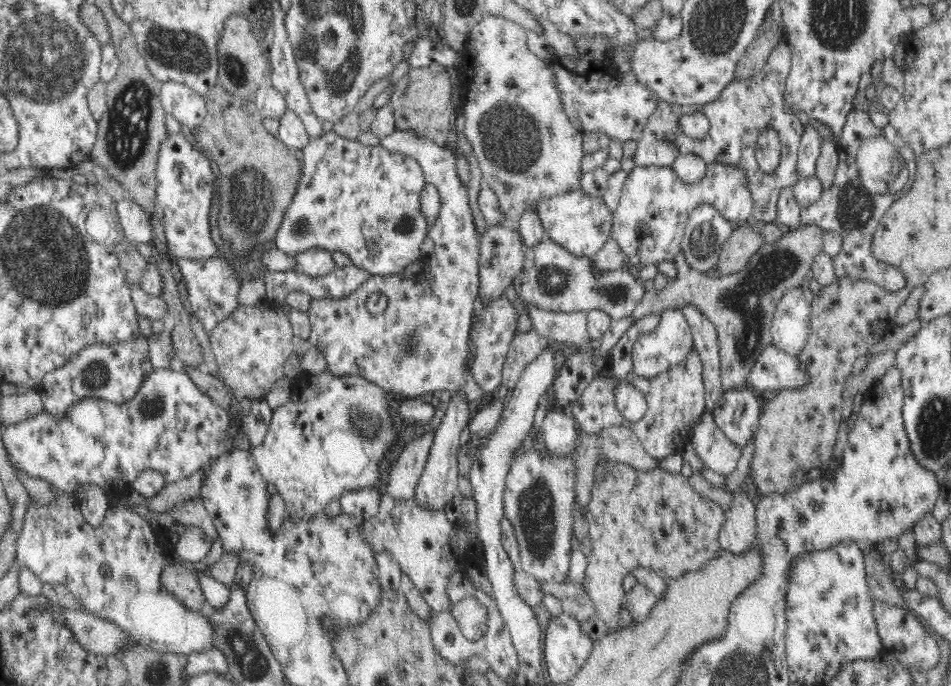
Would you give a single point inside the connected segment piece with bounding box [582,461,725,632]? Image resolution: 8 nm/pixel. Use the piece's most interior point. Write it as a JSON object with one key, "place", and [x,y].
{"place":[654,519]}

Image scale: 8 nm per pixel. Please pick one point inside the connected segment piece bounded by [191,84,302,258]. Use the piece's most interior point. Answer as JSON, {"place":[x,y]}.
{"place":[258,174]}

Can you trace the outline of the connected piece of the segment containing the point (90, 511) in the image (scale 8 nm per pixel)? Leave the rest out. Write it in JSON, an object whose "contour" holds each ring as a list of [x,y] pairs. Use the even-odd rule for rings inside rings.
{"contour":[[[96,484],[80,485],[74,495],[79,501],[83,518],[91,527],[98,527],[105,520],[108,508],[108,496],[105,489]]]}

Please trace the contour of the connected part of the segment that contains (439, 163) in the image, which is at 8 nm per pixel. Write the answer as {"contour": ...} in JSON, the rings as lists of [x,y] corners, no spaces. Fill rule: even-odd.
{"contour":[[[395,129],[392,134],[381,137],[381,145],[392,152],[408,155],[422,167],[425,182],[438,189],[441,209],[429,230],[429,236],[436,244],[431,257],[424,258],[402,272],[386,276],[373,276],[362,283],[349,296],[336,298],[314,298],[306,313],[311,324],[308,344],[324,354],[328,372],[335,376],[351,375],[362,377],[384,389],[393,398],[420,399],[425,392],[439,391],[443,394],[463,394],[474,406],[486,395],[469,372],[468,340],[471,320],[474,318],[479,298],[479,247],[482,236],[474,226],[474,217],[468,203],[468,188],[457,173],[455,156],[446,147],[438,146],[430,139],[422,138],[413,130]],[[372,293],[388,297],[384,314],[372,316],[365,308],[366,299]]]}

